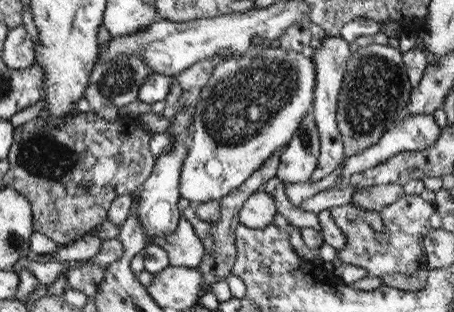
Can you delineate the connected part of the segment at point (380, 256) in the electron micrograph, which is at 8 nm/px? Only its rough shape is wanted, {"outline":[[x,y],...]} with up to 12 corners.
{"outline":[[417,194],[379,211],[385,232],[350,203],[329,211],[345,233],[338,262],[369,276],[411,275],[436,211]]}

